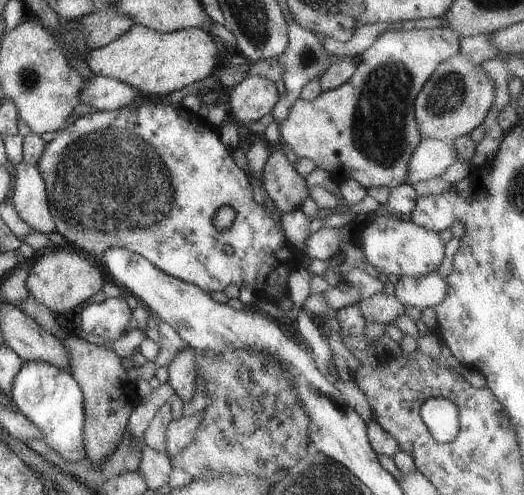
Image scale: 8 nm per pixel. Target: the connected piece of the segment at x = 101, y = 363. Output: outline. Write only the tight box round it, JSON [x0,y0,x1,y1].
[16,294,133,464]

